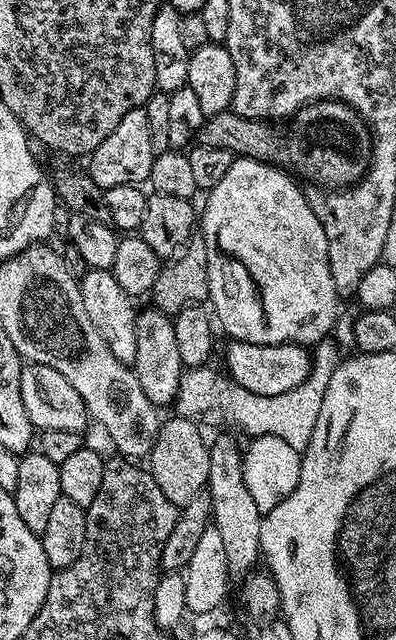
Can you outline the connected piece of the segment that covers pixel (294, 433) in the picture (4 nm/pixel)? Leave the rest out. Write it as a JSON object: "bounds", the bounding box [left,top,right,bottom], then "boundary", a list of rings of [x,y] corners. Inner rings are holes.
{"bounds":[217,341,341,448],"boundary":[[[320,341],[314,344],[311,370],[307,378],[293,389],[276,395],[258,395],[234,385],[227,385],[223,392],[218,392],[217,403],[239,427],[251,431],[252,436],[276,435],[289,445],[298,448],[311,440],[313,429],[317,425],[317,413],[321,413],[321,401],[325,401],[325,389],[329,389],[329,377],[337,369],[341,354],[331,341]]]}

